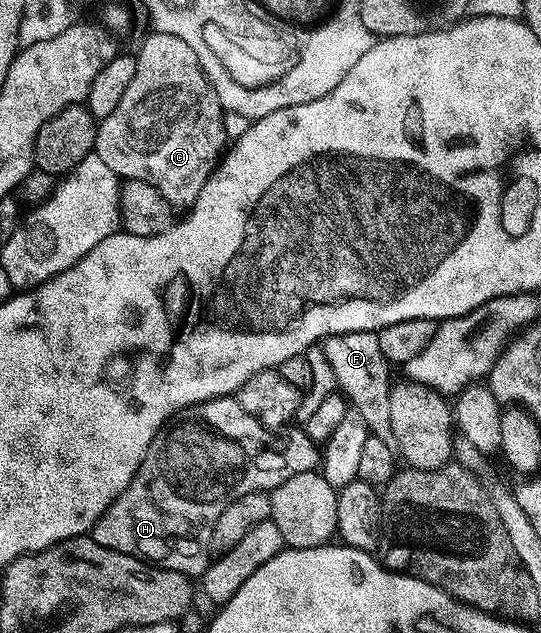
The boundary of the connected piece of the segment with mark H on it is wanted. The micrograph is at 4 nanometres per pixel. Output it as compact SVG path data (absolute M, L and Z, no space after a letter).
M234 396L215 397L211 401L202 401L200 405L191 405L188 409L178 410L175 416L160 429L159 434L153 439L153 443L149 443L149 451L145 451L145 455L141 459L141 467L137 467L137 475L133 475L129 487L125 487L125 491L121 491L118 499L101 515L98 523L91 528L89 536L97 543L101 543L101 547L109 547L113 551L121 551L130 557L138 557L140 561L158 565L161 569L172 569L178 573L184 573L185 576L192 579L202 578L209 564L211 528L217 519L217 515L221 515L221 511L225 511L225 507L229 507L229 503L233 503L233 499L241 499L241 495L273 490L281 483L285 483L285 479L293 479L293 475L312 472L320 464L321 449L317 442L302 428L290 429L288 428L286 431L272 431L268 429L255 419L253 415L247 414L239 406L239 402Z

